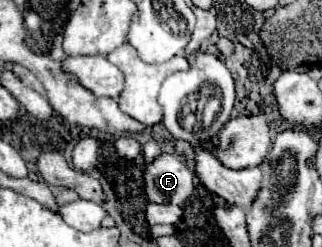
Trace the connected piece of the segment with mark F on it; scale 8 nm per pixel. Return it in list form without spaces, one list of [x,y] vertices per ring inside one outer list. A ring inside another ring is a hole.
[[[161,153],[145,167],[145,195],[151,203],[181,205],[193,191],[193,173],[177,155]]]

